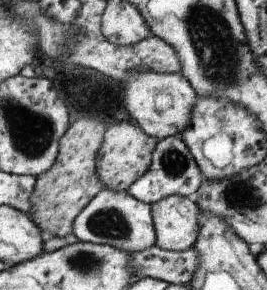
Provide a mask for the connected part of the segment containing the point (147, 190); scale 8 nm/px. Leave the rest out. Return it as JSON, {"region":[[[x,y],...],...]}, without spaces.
{"region":[[[169,136],[159,142],[151,169],[128,189],[128,193],[152,207],[158,201],[174,195],[195,197],[200,185],[203,185],[204,177],[206,175],[201,171],[187,143],[180,136]]]}

